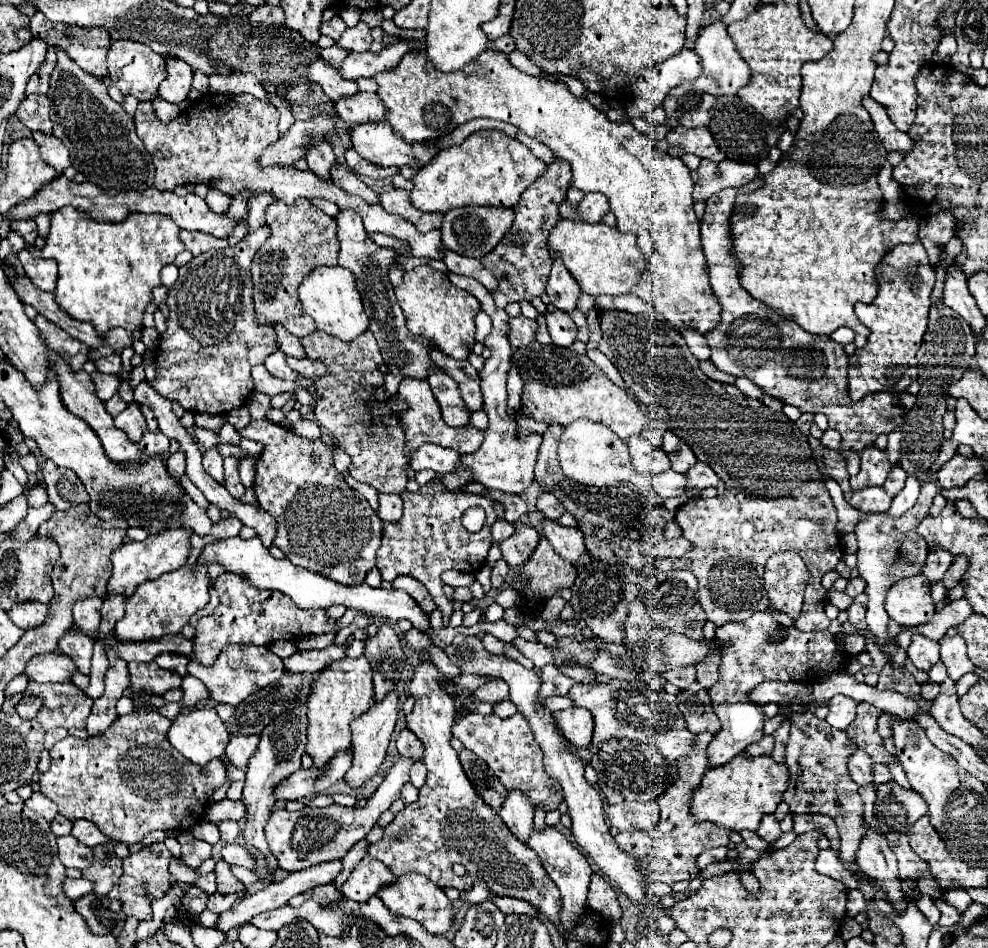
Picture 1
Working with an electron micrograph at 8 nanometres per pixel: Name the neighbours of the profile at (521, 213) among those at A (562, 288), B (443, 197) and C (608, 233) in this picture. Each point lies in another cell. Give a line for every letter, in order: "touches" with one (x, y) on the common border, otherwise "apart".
A: touches (548, 273)
B: touches (529, 185)
C: touches (548, 236)

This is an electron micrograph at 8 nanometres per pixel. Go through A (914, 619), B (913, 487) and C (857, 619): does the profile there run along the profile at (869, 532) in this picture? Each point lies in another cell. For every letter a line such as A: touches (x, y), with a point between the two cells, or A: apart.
A: touches (890, 587)
B: touches (909, 508)
C: touches (866, 610)

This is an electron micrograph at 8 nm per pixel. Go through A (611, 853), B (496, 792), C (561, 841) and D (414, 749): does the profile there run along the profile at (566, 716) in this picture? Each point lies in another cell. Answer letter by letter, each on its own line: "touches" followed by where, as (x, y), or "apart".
A: touches (561, 730)
B: apart
C: apart
D: apart

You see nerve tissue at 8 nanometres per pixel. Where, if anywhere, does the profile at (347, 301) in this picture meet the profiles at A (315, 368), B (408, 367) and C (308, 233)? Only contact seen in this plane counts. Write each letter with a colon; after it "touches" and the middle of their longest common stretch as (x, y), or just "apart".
A: apart
B: touches (358, 290)
C: touches (298, 293)

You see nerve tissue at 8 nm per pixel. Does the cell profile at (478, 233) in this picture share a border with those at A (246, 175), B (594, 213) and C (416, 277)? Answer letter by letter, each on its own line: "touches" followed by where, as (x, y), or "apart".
A: touches (441, 239)
B: apart
C: apart

